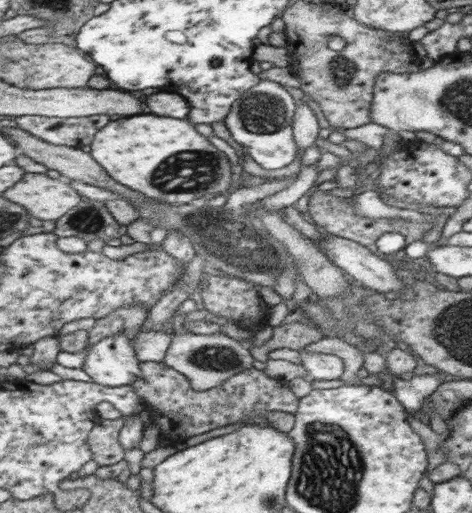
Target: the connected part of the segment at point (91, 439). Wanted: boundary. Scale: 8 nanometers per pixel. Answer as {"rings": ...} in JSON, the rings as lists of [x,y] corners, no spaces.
{"rings":[[[123,416],[114,421],[101,420],[99,425],[91,429],[87,442],[91,447],[91,461],[98,466],[110,466],[123,459],[124,450],[117,441],[118,431],[124,425],[123,420]]]}

